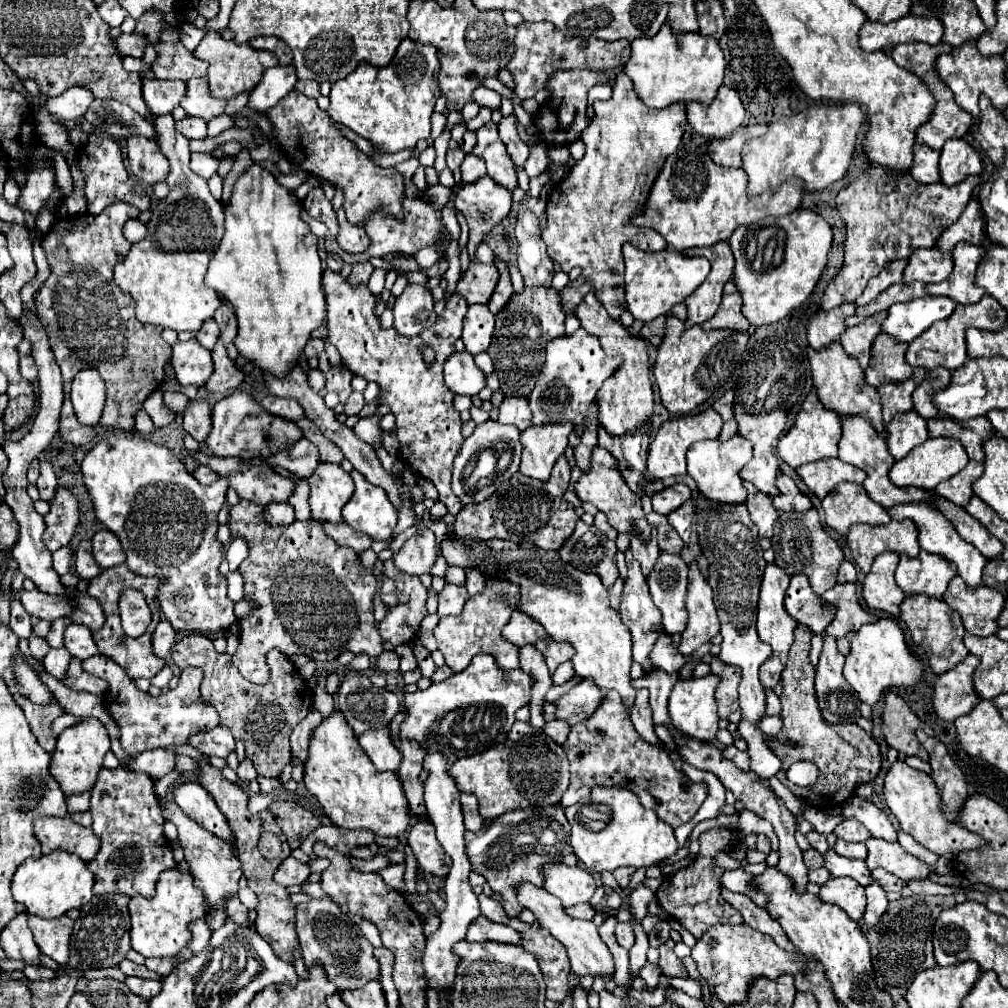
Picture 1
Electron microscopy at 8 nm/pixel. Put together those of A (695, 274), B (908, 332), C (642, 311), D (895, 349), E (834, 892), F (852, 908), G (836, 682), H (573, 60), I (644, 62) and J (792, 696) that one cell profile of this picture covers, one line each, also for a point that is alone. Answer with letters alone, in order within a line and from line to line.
A C
B
D
E F
G
H
I
J

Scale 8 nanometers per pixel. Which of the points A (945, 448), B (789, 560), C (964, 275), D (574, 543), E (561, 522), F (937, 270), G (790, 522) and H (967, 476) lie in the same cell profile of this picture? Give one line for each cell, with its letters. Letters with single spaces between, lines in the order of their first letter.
A
B G
C
D
E
F
H

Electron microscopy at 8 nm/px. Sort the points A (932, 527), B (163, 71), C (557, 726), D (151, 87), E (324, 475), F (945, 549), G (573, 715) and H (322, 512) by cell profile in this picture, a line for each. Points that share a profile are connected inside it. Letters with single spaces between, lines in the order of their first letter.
A F
B
C
D
E H
G

